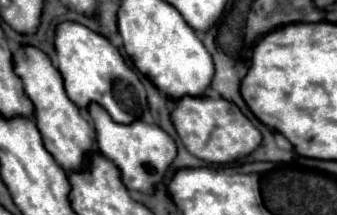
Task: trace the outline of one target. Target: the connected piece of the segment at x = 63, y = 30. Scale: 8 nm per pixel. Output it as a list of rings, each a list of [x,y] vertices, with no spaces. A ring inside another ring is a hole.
[[[64,22],[56,30],[56,66],[64,78],[68,98],[78,108],[88,108],[90,102],[100,104],[118,124],[134,120],[150,120],[146,90],[132,68],[126,66],[122,54],[100,34],[74,22]]]

